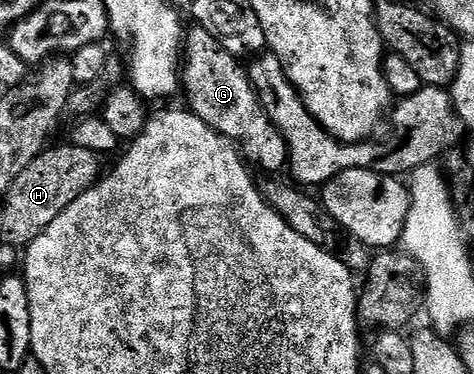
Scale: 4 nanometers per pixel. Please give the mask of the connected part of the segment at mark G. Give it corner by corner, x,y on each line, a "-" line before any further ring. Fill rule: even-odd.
198,24
186,31
181,51
181,94
187,97
186,105
209,128
224,134
235,143
252,167
260,166
267,172
279,172
288,165
287,145
269,120
261,104
255,85
251,83
248,67
231,54
205,28
-
255,165
255,166
254,166

